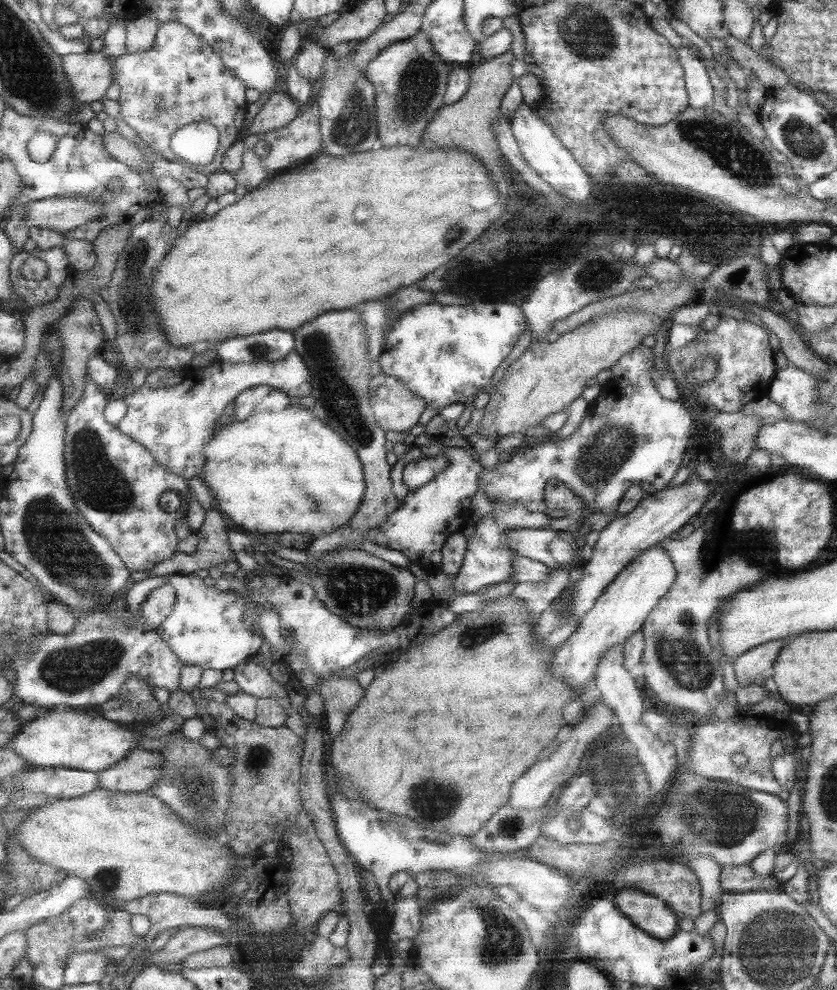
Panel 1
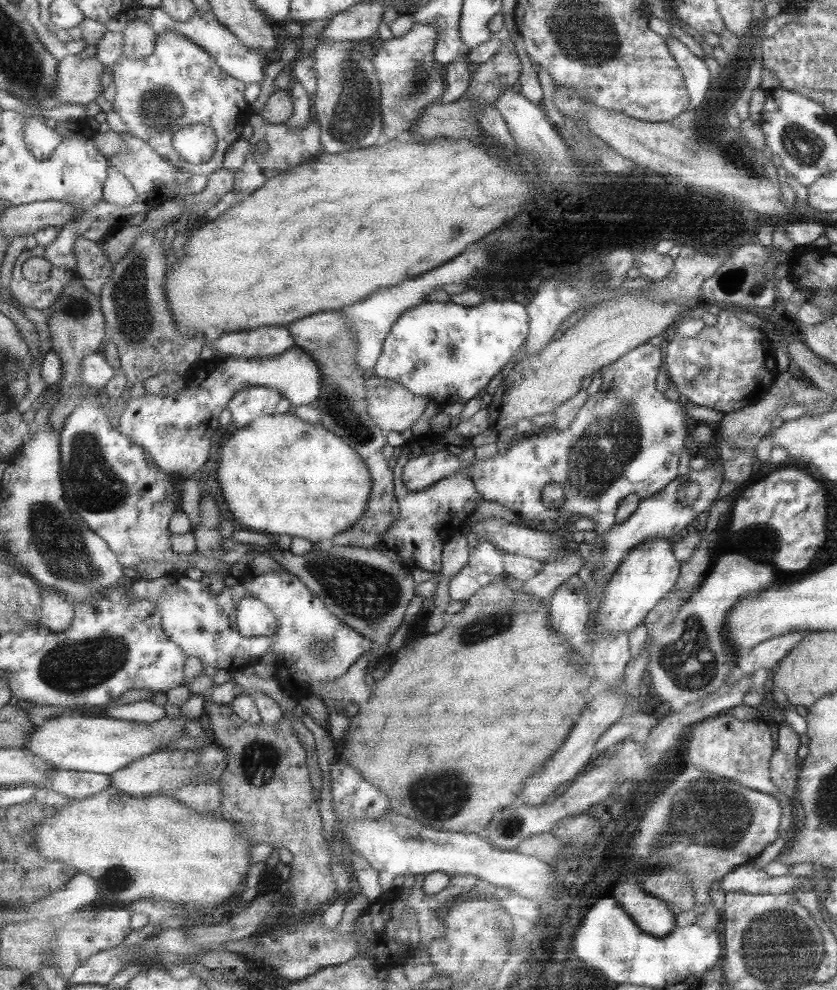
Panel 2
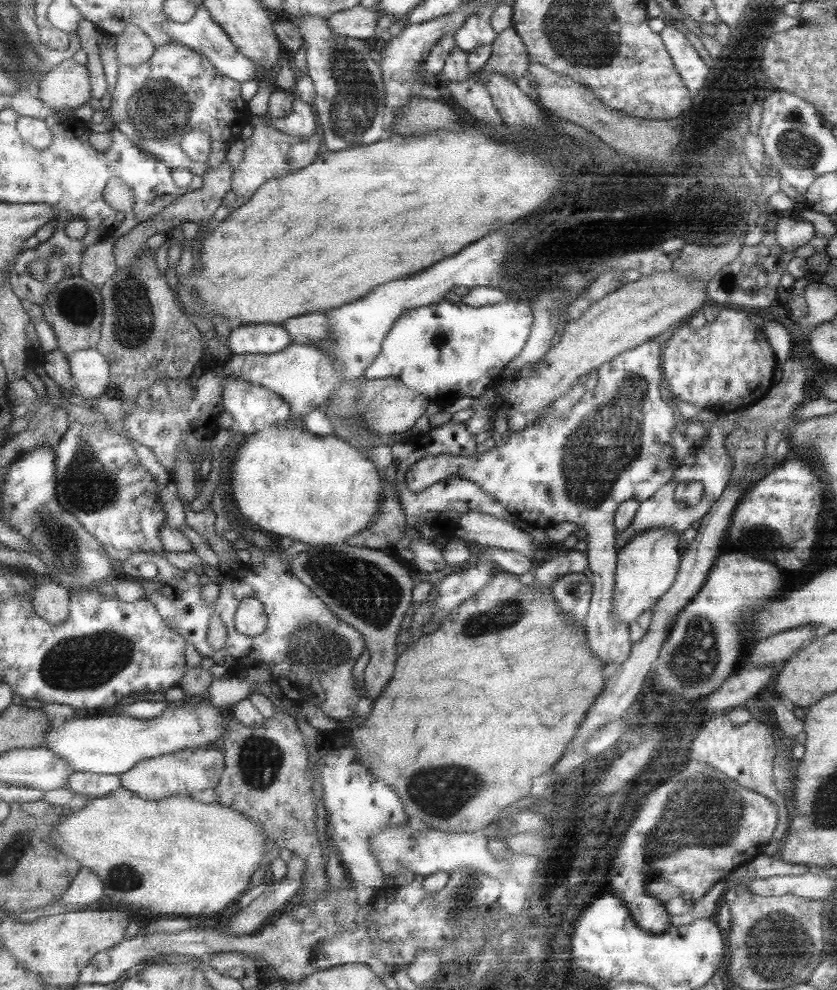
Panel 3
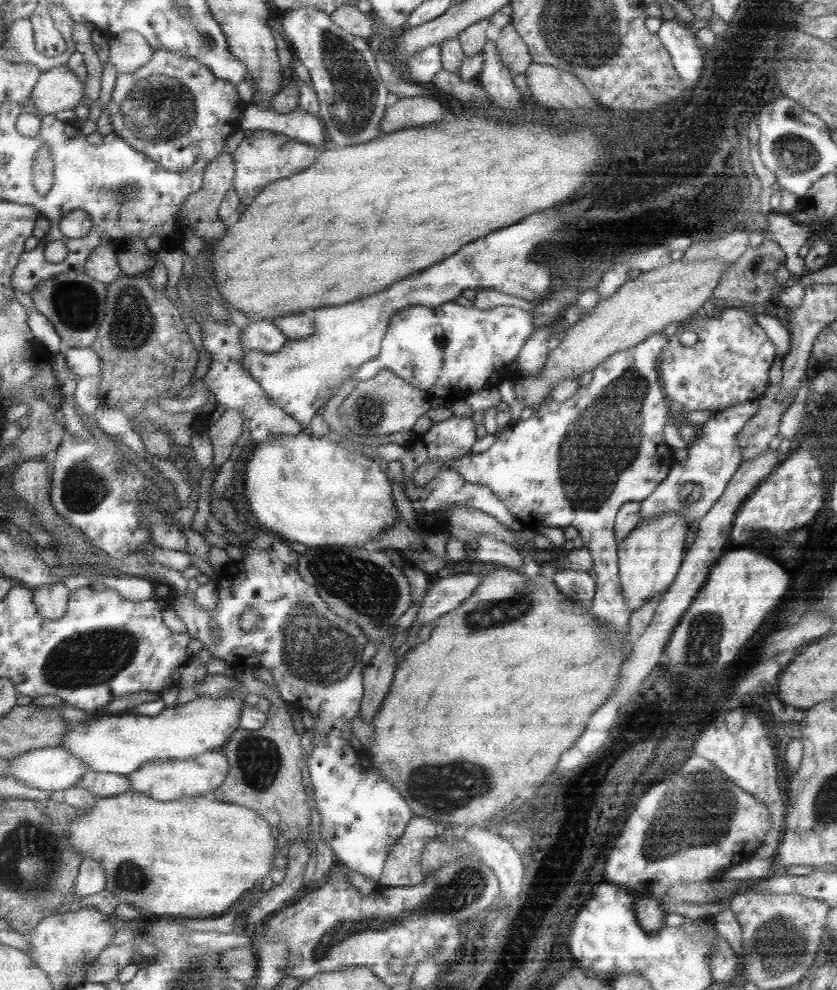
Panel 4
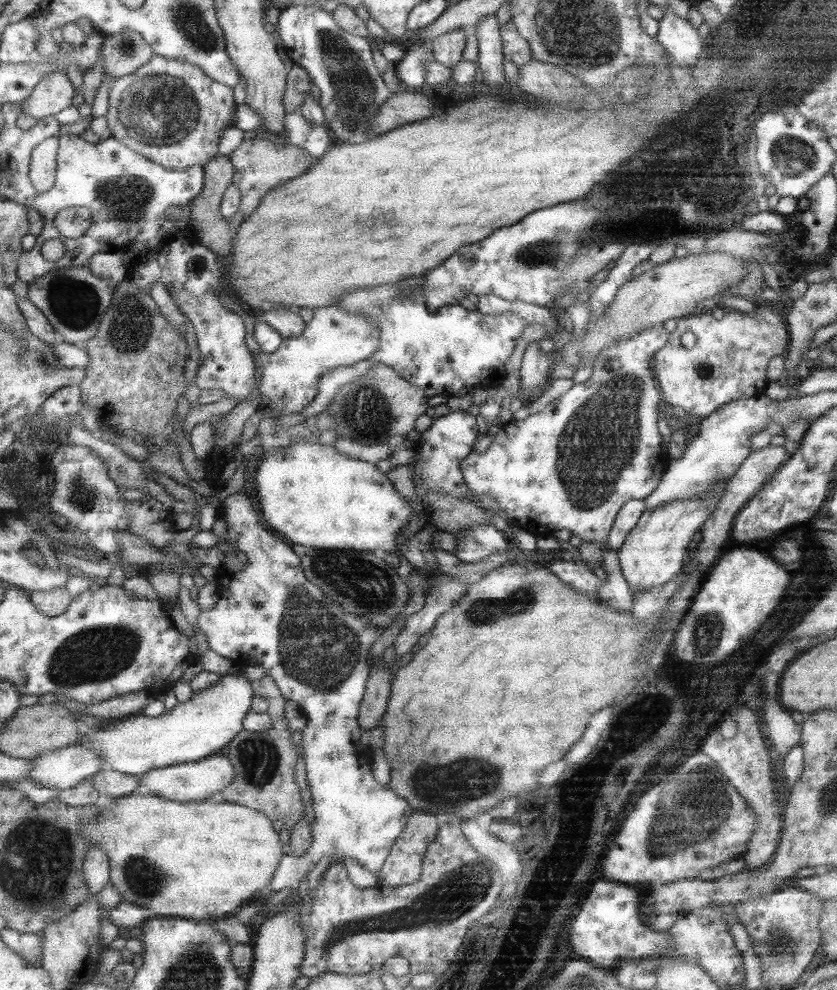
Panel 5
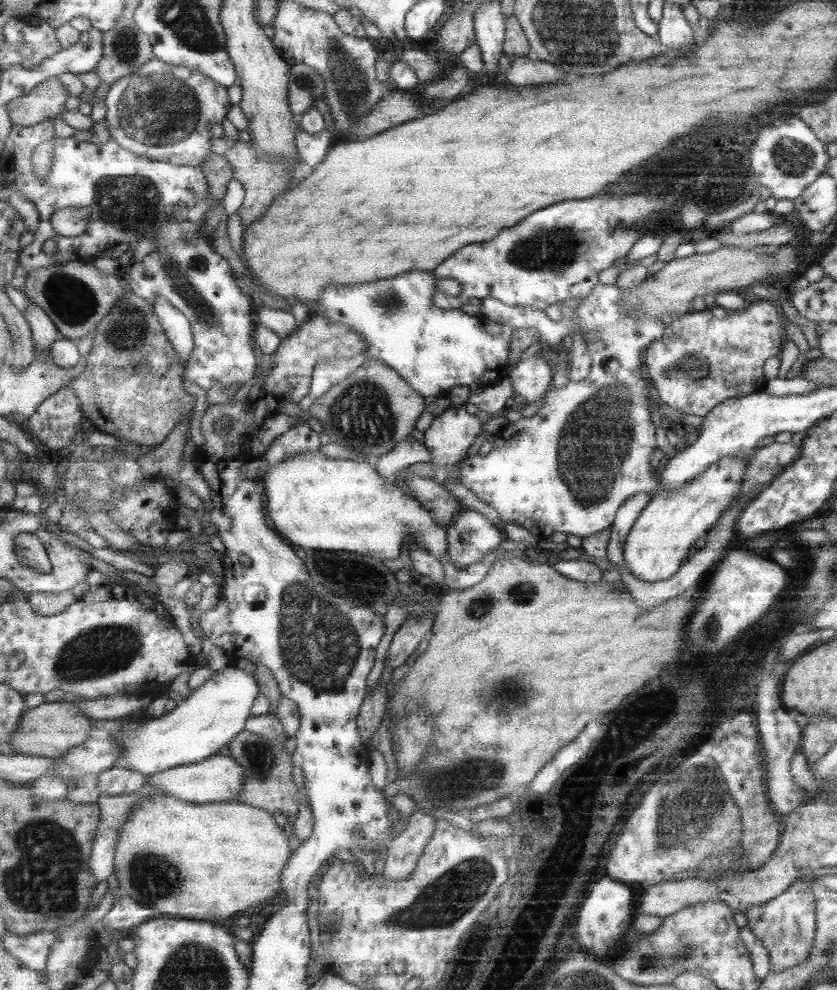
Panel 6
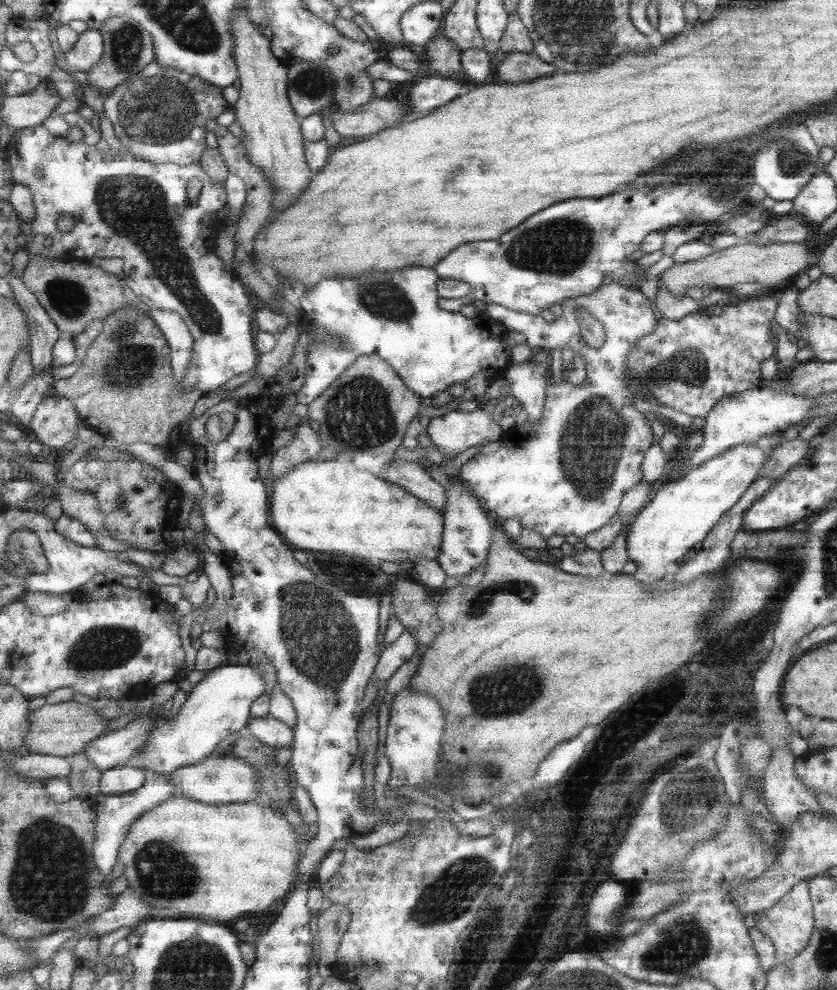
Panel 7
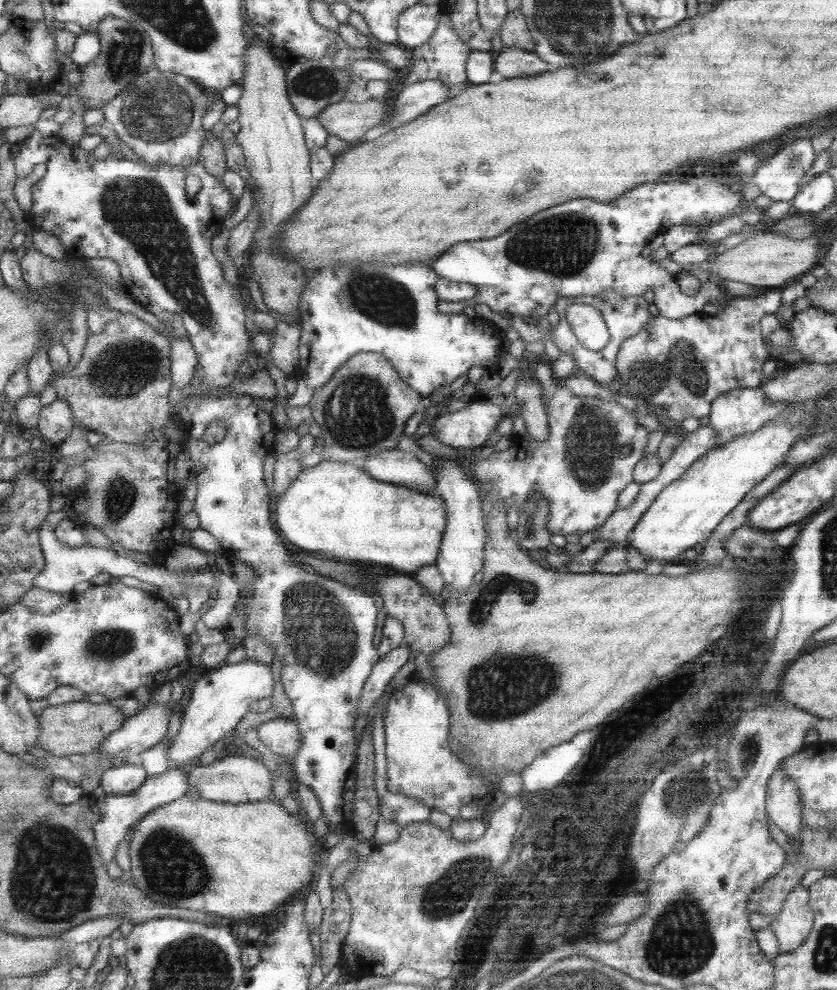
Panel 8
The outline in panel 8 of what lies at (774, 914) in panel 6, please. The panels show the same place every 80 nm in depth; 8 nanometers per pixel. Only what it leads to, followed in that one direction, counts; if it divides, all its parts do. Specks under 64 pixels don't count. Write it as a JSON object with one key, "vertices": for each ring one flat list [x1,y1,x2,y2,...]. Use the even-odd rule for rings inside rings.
{"vertices":[[802,885,794,886,784,898,780,911,768,924,777,942,779,953,791,952,802,942,812,925,813,913,808,905,808,892]]}

